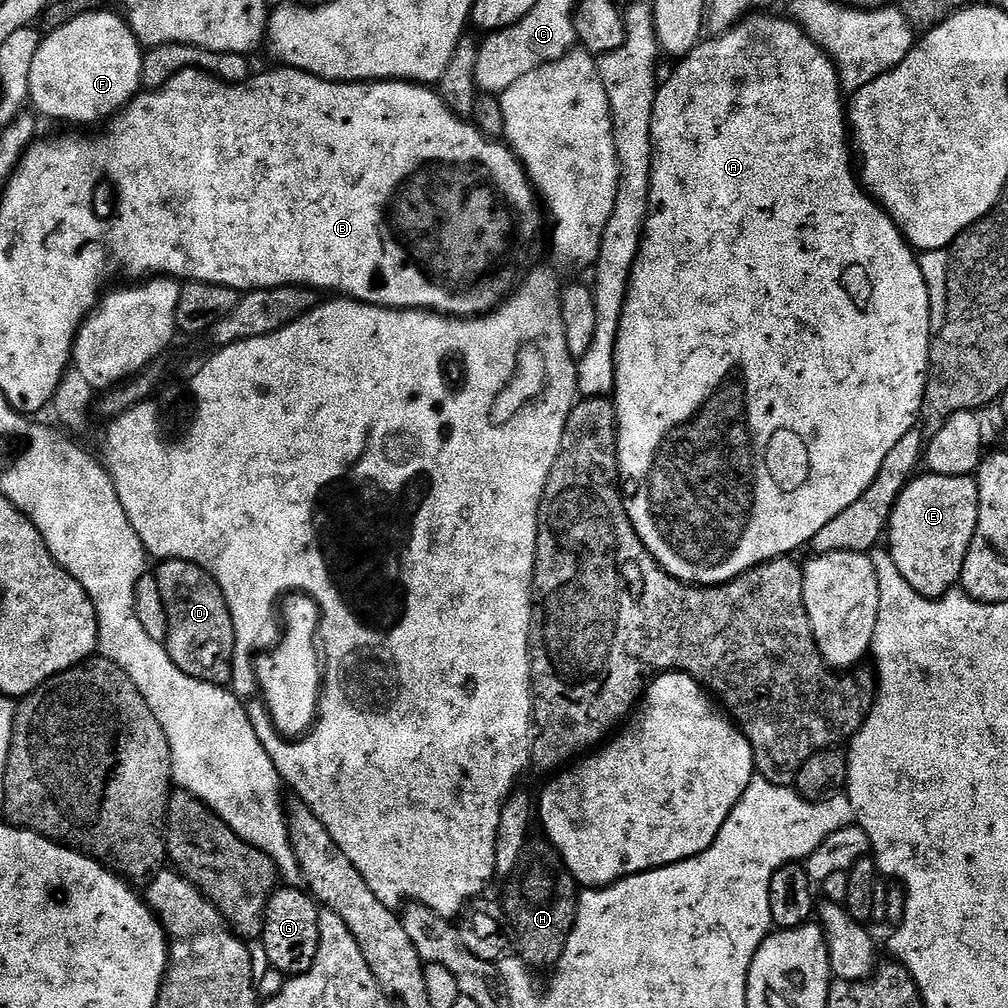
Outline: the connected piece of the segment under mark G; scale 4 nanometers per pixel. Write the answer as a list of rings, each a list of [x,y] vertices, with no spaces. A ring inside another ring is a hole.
[[[277,887],[268,898],[264,911],[264,956],[272,968],[285,972],[285,977],[301,976],[310,968],[316,957],[320,940],[320,914],[322,908],[307,891]]]

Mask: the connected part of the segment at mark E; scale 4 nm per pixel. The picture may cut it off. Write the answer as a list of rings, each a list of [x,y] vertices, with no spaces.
[[[929,472],[923,475],[910,480],[896,500],[886,544],[902,578],[923,597],[940,599],[960,581],[965,556],[977,529],[977,486],[975,479],[969,476]]]

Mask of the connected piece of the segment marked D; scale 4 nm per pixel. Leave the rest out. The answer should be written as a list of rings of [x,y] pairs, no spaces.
[[[161,560],[155,566],[158,594],[162,594],[162,606],[166,606],[168,619],[166,647],[174,666],[178,666],[182,674],[207,684],[231,685],[236,645],[234,622],[218,582],[194,562]]]

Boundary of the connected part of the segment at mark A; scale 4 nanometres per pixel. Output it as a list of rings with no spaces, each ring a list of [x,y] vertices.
[[[749,14],[733,25],[728,32],[697,44],[693,52],[688,53],[677,63],[680,65],[673,70],[672,77],[665,84],[663,81],[659,85],[652,111],[652,172],[648,190],[648,218],[644,223],[644,236],[640,239],[640,249],[630,274],[628,293],[616,339],[614,391],[616,453],[624,509],[648,553],[671,576],[678,578],[684,584],[693,586],[725,584],[738,578],[744,572],[749,572],[754,566],[765,564],[767,560],[791,557],[796,554],[792,552],[798,551],[803,544],[811,545],[815,535],[828,522],[833,522],[838,514],[842,514],[847,507],[853,506],[854,502],[858,502],[858,498],[862,498],[862,494],[866,494],[866,490],[870,490],[874,478],[878,478],[878,470],[882,470],[882,462],[886,462],[886,454],[894,450],[894,445],[907,432],[917,427],[928,381],[928,351],[934,335],[934,330],[930,326],[930,296],[926,290],[926,278],[922,278],[917,253],[907,238],[900,233],[900,227],[895,224],[888,211],[865,192],[863,184],[860,183],[854,171],[854,160],[850,155],[850,125],[846,115],[846,100],[843,100],[845,97],[840,87],[840,76],[832,65],[831,58],[797,26],[795,20],[791,18],[783,20],[780,16],[764,15],[768,14]]]

